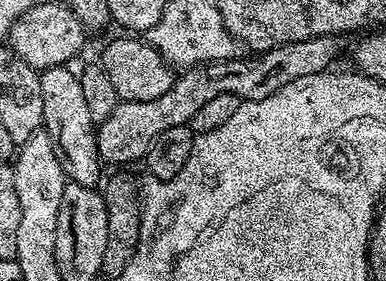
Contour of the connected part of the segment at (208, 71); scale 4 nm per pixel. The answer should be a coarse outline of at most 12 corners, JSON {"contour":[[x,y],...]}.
{"contour":[[340,36],[187,69],[98,125],[105,165],[143,161],[218,94],[257,100],[327,72]]}

